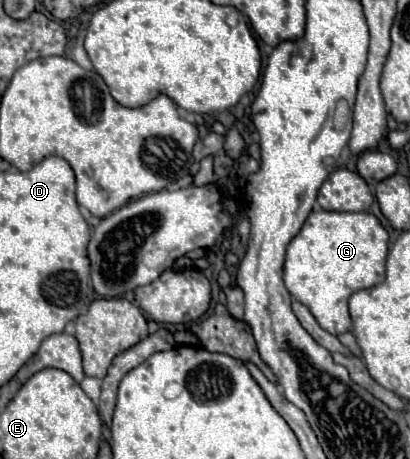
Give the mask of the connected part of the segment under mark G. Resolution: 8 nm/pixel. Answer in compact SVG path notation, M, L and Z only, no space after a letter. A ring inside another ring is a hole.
M316 209L286 249L284 283L290 295L310 309L322 329L338 335L352 325L348 297L358 289L370 289L382 283L386 253L388 233L376 215Z

